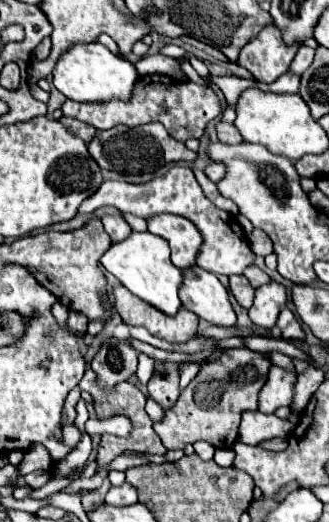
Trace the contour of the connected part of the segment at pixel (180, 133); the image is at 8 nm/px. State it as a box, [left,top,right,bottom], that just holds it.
[61,74,221,142]

